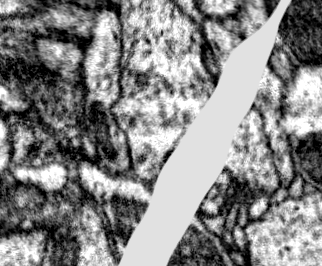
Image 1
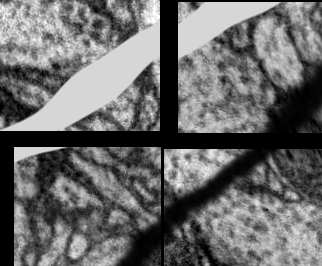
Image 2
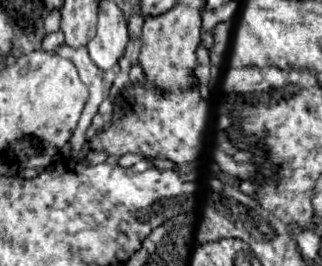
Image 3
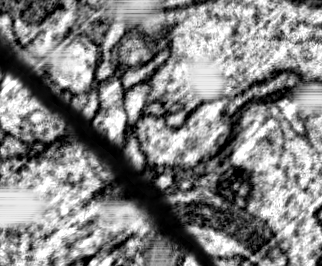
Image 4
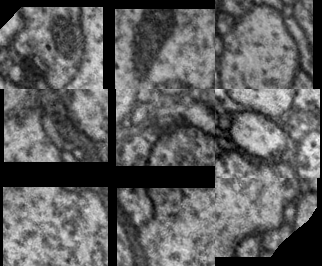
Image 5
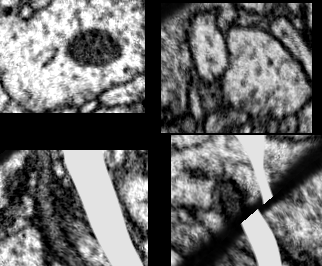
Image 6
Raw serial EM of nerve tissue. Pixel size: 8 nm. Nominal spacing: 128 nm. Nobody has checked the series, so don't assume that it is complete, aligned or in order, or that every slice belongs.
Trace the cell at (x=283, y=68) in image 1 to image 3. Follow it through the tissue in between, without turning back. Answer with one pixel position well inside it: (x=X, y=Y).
(x=77, y=20)

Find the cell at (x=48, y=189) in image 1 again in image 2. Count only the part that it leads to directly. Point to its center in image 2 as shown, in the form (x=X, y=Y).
(x=118, y=218)

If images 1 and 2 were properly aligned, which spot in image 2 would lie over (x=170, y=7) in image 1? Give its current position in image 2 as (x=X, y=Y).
(x=223, y=43)

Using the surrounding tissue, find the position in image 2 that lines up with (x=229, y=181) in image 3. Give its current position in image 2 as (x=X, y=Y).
(x=105, y=226)

